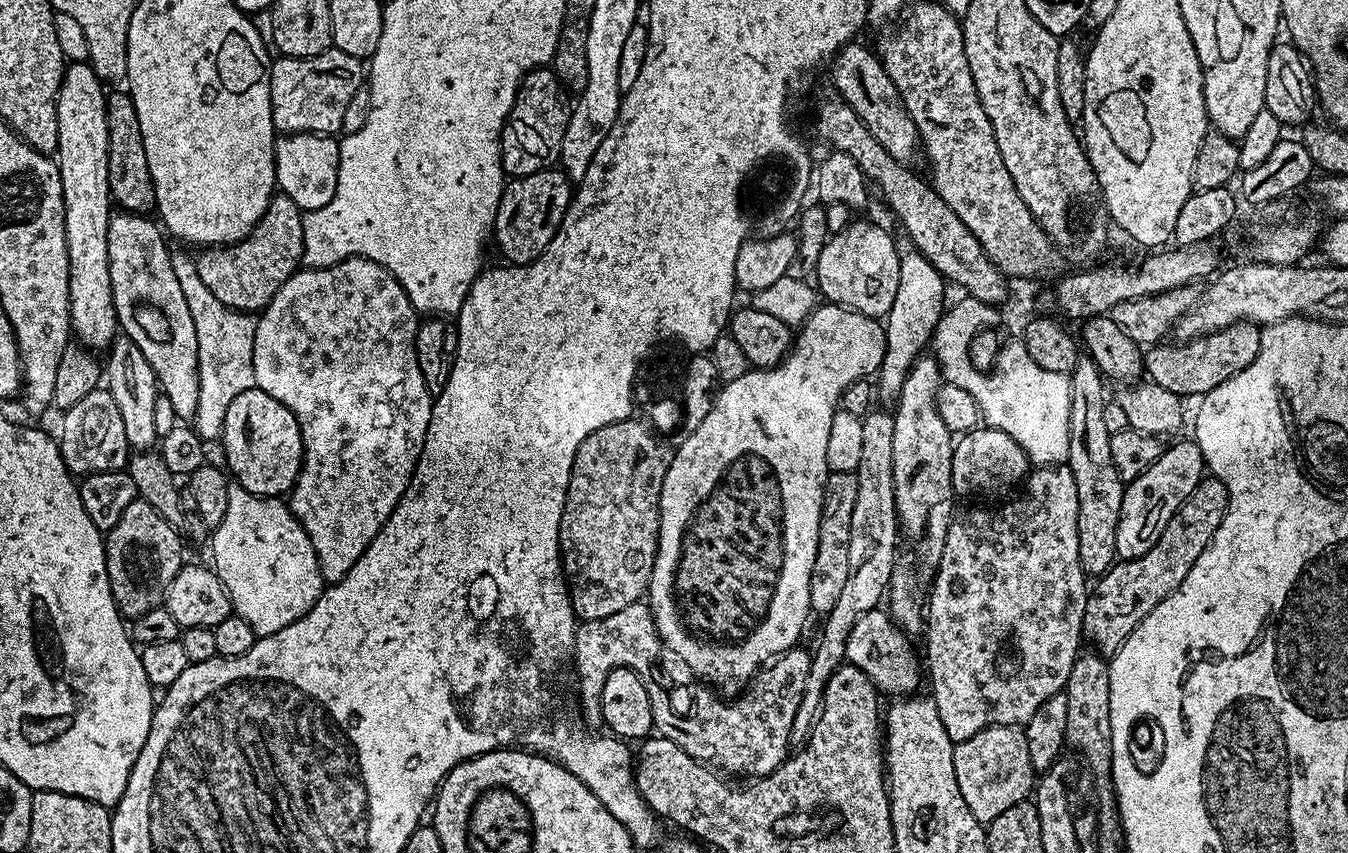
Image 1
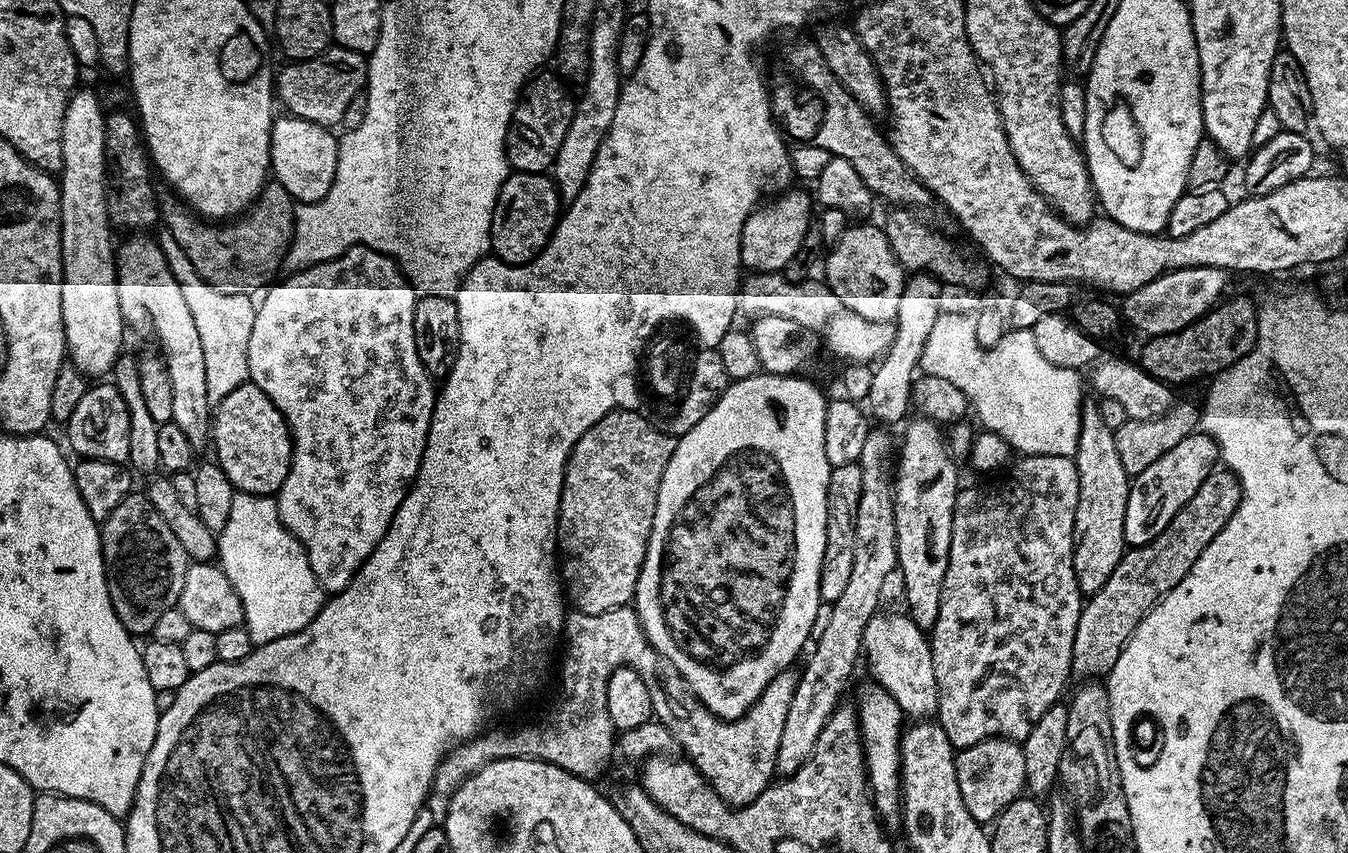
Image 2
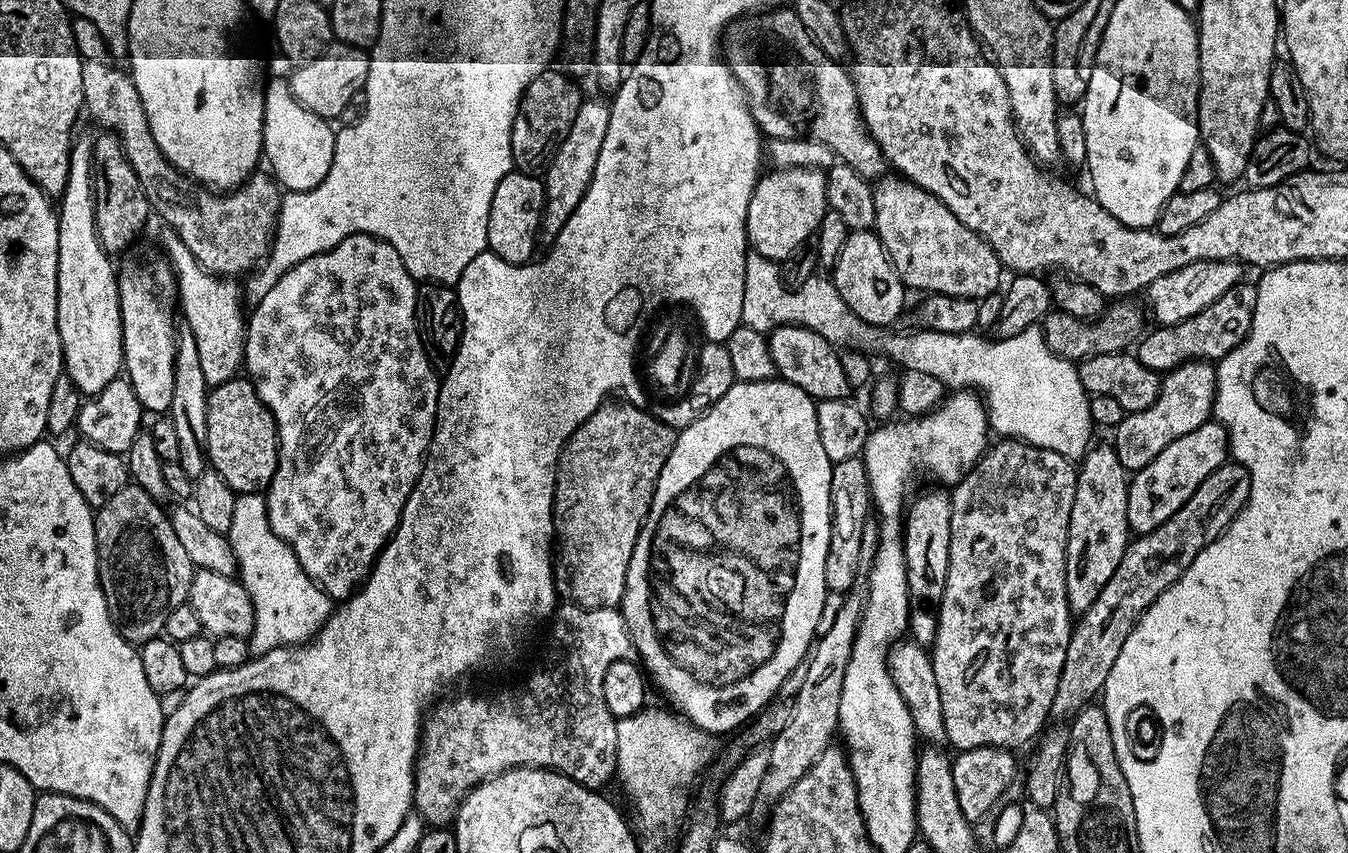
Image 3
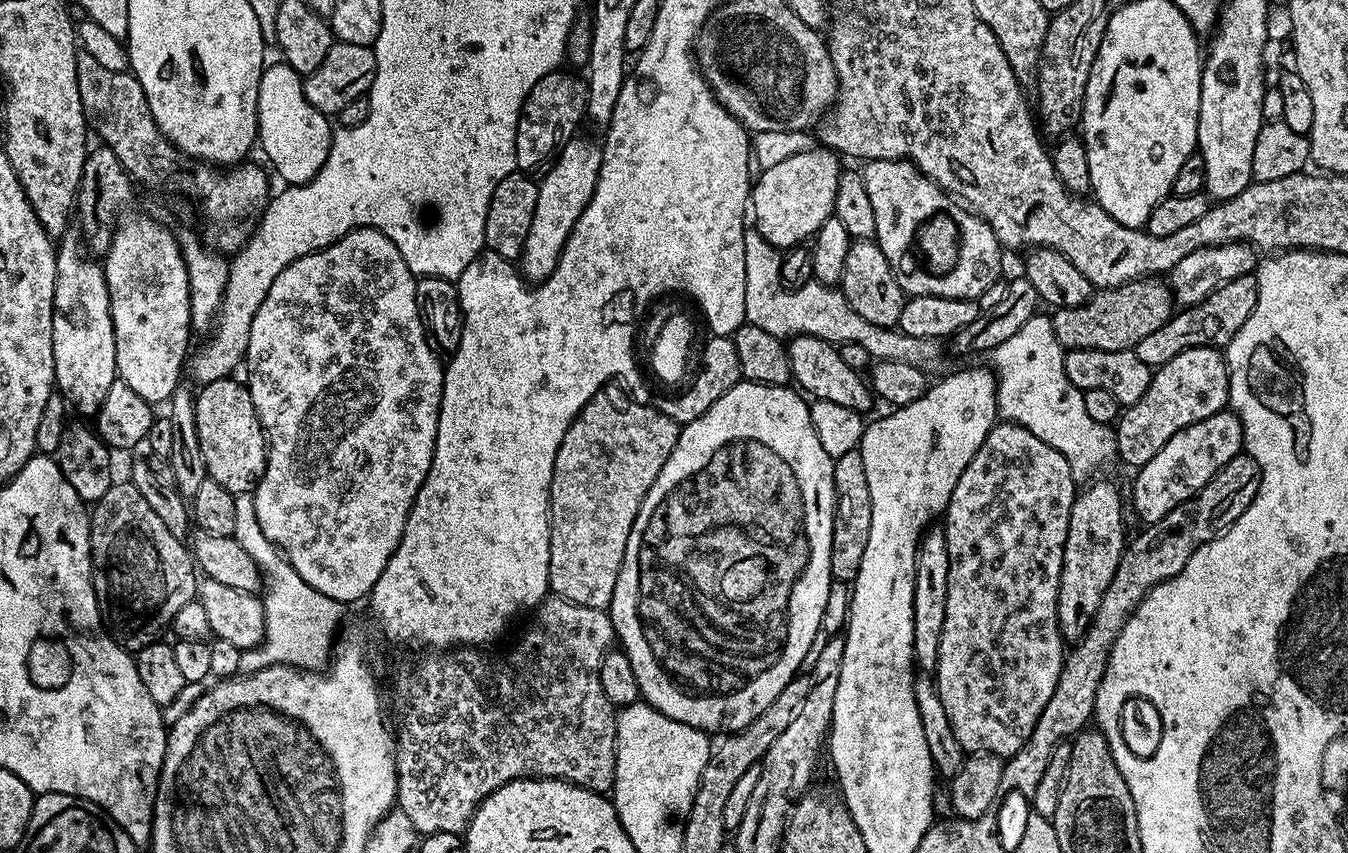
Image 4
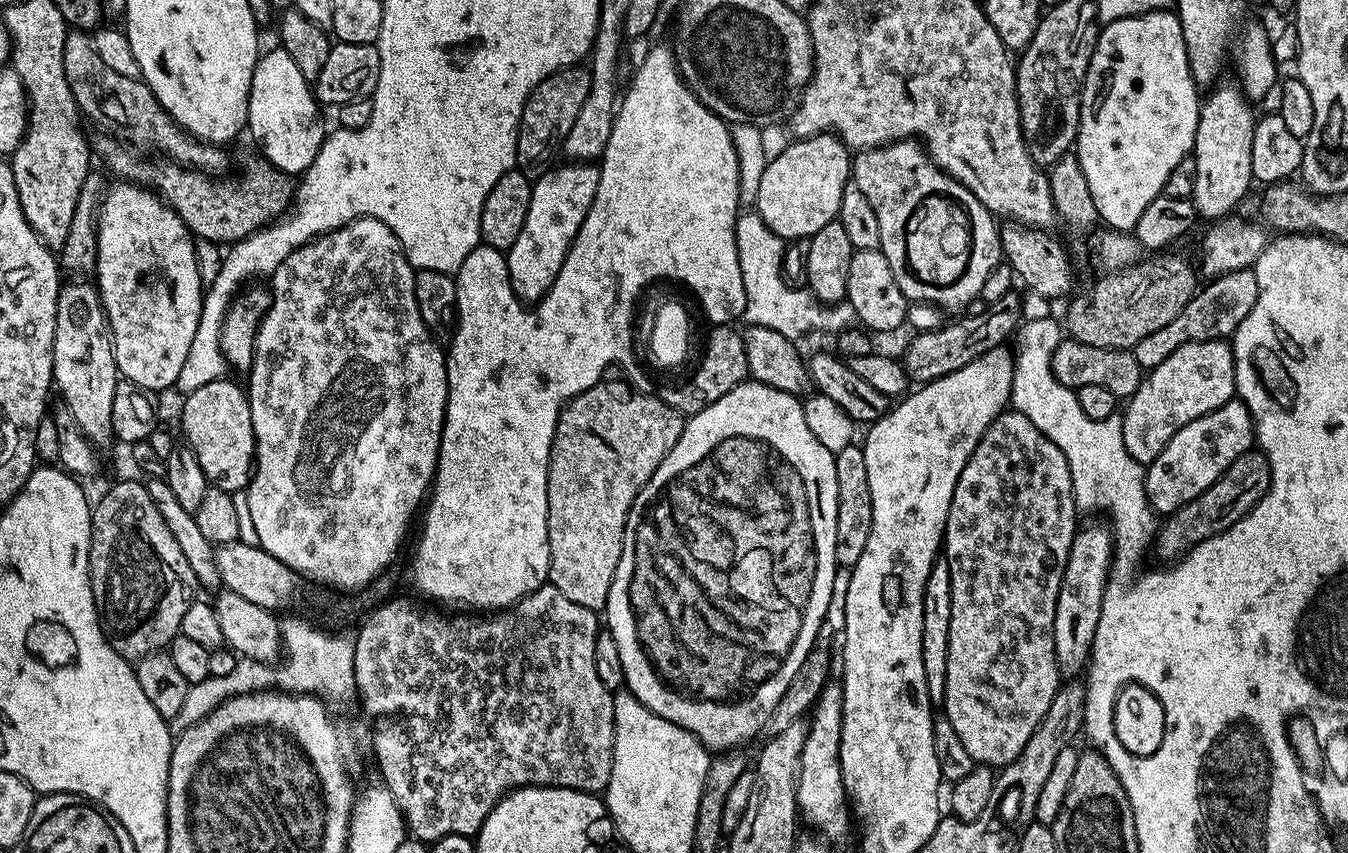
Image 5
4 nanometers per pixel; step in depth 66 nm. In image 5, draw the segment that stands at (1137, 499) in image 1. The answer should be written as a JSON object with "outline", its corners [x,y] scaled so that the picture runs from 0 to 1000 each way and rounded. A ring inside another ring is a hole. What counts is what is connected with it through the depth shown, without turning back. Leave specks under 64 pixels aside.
{"outline":[[[915,467],[904,481],[892,490],[886,490],[886,495],[877,499],[877,504],[868,513],[862,532],[851,545],[849,573],[852,580],[852,597],[858,603],[869,603],[884,586],[887,586],[895,572],[901,570],[902,562],[914,545],[915,537],[927,530],[931,513],[932,499],[929,487],[919,467]]]}

